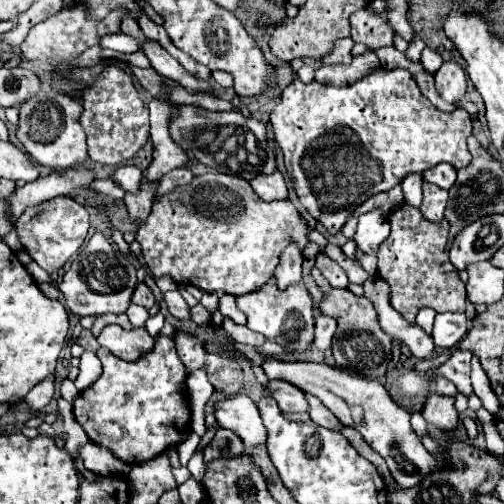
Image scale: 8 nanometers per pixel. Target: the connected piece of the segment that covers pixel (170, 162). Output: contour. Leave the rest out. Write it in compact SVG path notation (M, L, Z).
M150 101L150 137L154 143L154 161L146 169L146 175L156 181L176 167L186 165L186 153L170 139L168 133L168 101Z

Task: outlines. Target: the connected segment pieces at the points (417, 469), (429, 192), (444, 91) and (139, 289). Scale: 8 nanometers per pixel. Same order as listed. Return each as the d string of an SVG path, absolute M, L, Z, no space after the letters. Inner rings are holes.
M264 357L262 369L268 379L284 379L296 385L298 389L312 393L344 425L360 431L366 443L386 459L398 487L412 487L420 483L428 473L438 469L436 459L424 449L420 437L414 433L410 425L410 413L390 399L386 387L380 381L372 381L366 377L352 377L350 373L338 367L330 367L326 363L286 363L274 357Z
M424 183L422 193L424 193L424 201L422 201L420 211L422 211L424 219L428 219L432 223L440 223L444 217L446 201L448 201L448 191L440 189L434 183Z
M454 61L442 63L442 67L434 73L434 79L436 89L444 101L454 103L466 95L466 73L458 63Z
M138 283L136 289L134 289L134 295L132 295L132 303L136 305L142 305L146 309L152 309L156 299L154 299L154 293L150 291L150 287L146 283Z

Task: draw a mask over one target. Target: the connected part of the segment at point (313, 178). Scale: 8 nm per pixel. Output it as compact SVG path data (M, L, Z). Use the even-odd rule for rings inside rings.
M380 67L370 77L364 77L348 87L328 87L318 81L302 83L296 77L282 91L280 103L272 109L270 123L276 143L284 153L286 169L300 203L316 221L322 221L332 235L342 229L360 203L380 191L390 191L406 175L436 167L442 161L454 165L456 169L470 163L470 151L466 147L466 139L472 135L470 115L464 109L456 109L452 113L438 111L422 95L408 69Z

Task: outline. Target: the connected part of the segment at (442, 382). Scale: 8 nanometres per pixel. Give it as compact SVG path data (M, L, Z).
M438 377L436 379L436 383L434 383L434 389L436 389L436 393L440 393L440 395L456 395L458 391L456 391L456 387L452 385L452 381L448 381L448 379L444 379L444 377Z

